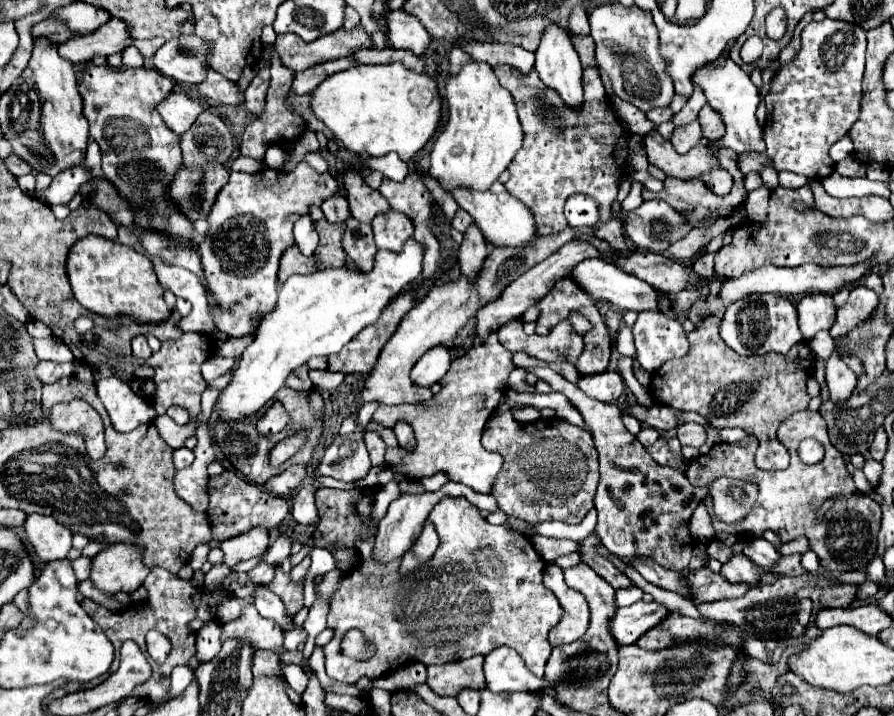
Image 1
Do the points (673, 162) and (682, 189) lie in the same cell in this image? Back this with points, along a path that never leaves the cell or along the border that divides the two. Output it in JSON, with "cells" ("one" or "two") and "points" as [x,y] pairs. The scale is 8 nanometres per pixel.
{"cells":"two","points":[[665,177],[679,178],[680,180],[701,178],[701,181],[704,181],[710,188],[714,188],[714,192],[721,196]]}

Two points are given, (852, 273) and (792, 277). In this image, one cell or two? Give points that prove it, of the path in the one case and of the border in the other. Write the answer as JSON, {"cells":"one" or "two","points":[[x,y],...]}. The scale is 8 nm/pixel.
{"cells":"one","points":[[833,281]]}

